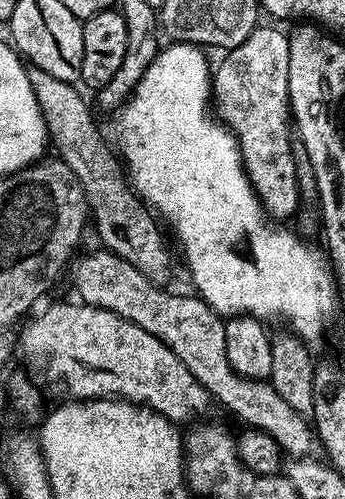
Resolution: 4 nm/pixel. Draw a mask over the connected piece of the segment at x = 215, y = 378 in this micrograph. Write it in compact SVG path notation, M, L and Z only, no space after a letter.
M102 247L96 249L96 253L87 253L79 262L76 260L75 270L71 273L71 281L82 304L111 309L137 323L137 327L149 331L149 335L161 339L161 343L165 343L165 347L169 347L169 351L189 367L197 383L205 386L218 404L220 401L233 416L240 417L244 426L270 435L288 458L311 457L320 452L319 438L312 422L304 414L293 411L293 407L289 407L289 403L285 403L285 399L281 399L267 381L250 381L229 367L229 355L225 355L224 318L212 311L202 297L167 293L171 291L149 283L137 267L117 254Z

